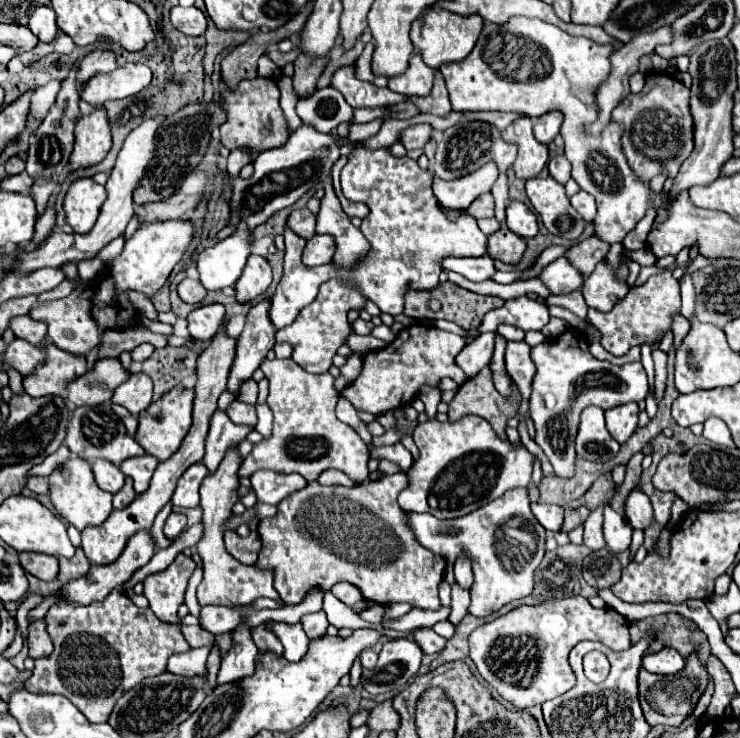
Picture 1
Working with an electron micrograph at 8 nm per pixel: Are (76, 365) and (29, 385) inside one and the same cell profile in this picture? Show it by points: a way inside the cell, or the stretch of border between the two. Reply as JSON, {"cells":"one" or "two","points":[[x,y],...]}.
{"cells":"one","points":[[57,374],[44,385]]}

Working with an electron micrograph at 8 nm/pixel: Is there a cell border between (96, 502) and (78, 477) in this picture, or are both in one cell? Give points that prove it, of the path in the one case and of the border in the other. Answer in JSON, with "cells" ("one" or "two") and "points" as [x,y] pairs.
{"cells":"one","points":[[83,490]]}

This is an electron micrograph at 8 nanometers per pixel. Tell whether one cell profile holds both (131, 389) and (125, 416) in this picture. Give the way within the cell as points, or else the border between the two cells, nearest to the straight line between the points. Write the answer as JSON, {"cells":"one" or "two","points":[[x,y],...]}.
{"cells":"two","points":[[111,403],[123,406],[130,414],[138,417]]}

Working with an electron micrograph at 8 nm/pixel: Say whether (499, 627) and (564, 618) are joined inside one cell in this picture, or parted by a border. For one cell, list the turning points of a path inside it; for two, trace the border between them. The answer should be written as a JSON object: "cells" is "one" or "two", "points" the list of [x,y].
{"cells":"one","points":[[532,629]]}

